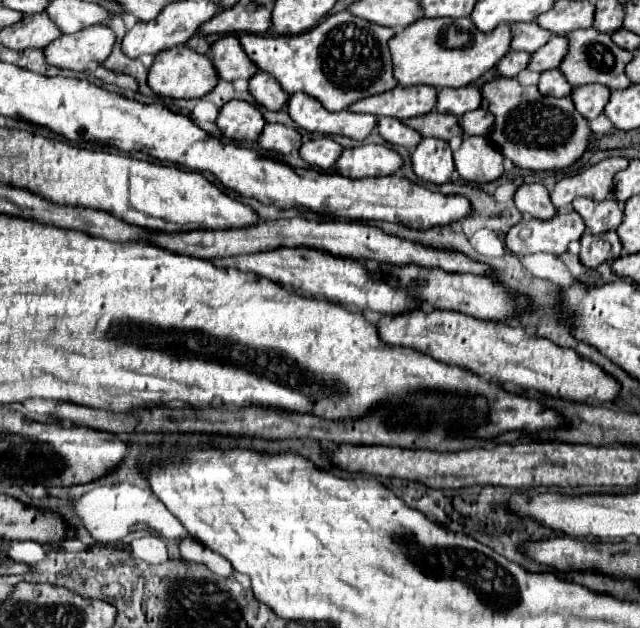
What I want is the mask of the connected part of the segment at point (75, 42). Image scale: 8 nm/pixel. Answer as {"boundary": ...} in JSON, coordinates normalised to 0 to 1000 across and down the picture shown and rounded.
{"boundary":[[[144,41],[119,54],[100,54],[69,76],[75,102],[100,111],[134,115],[141,102],[159,102],[181,70],[181,54],[169,41]]]}

